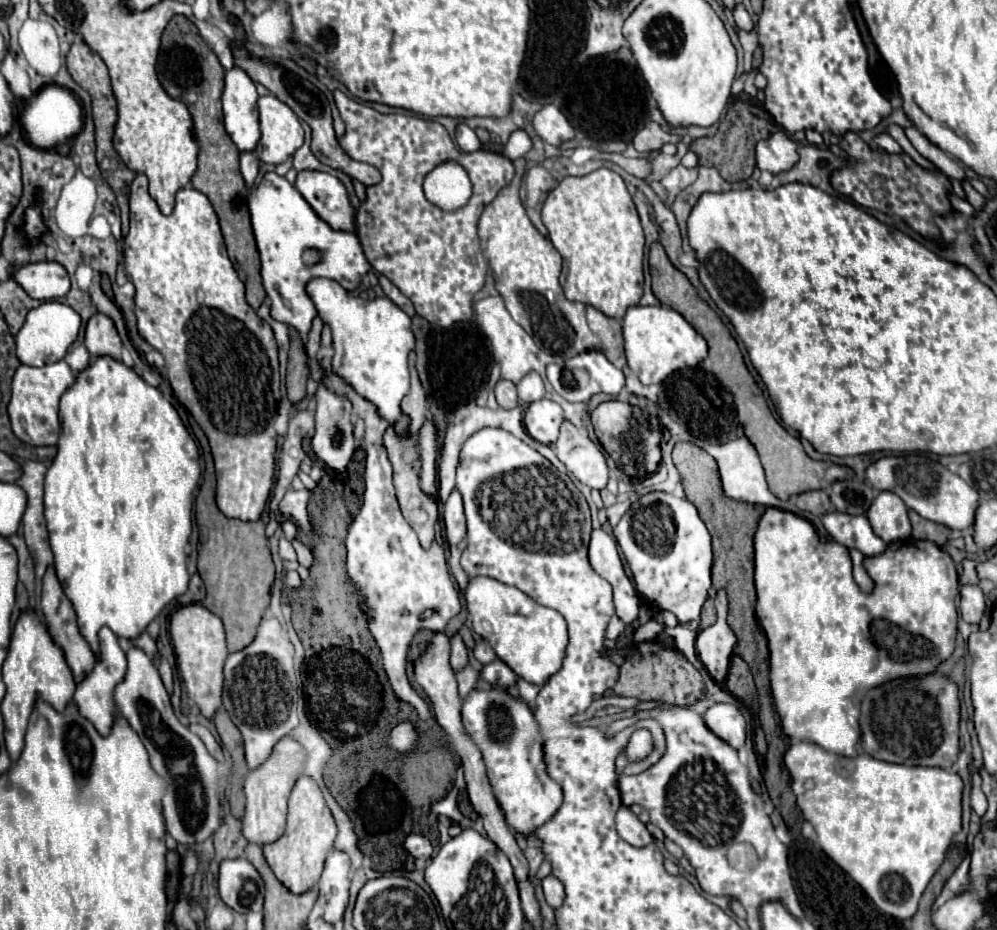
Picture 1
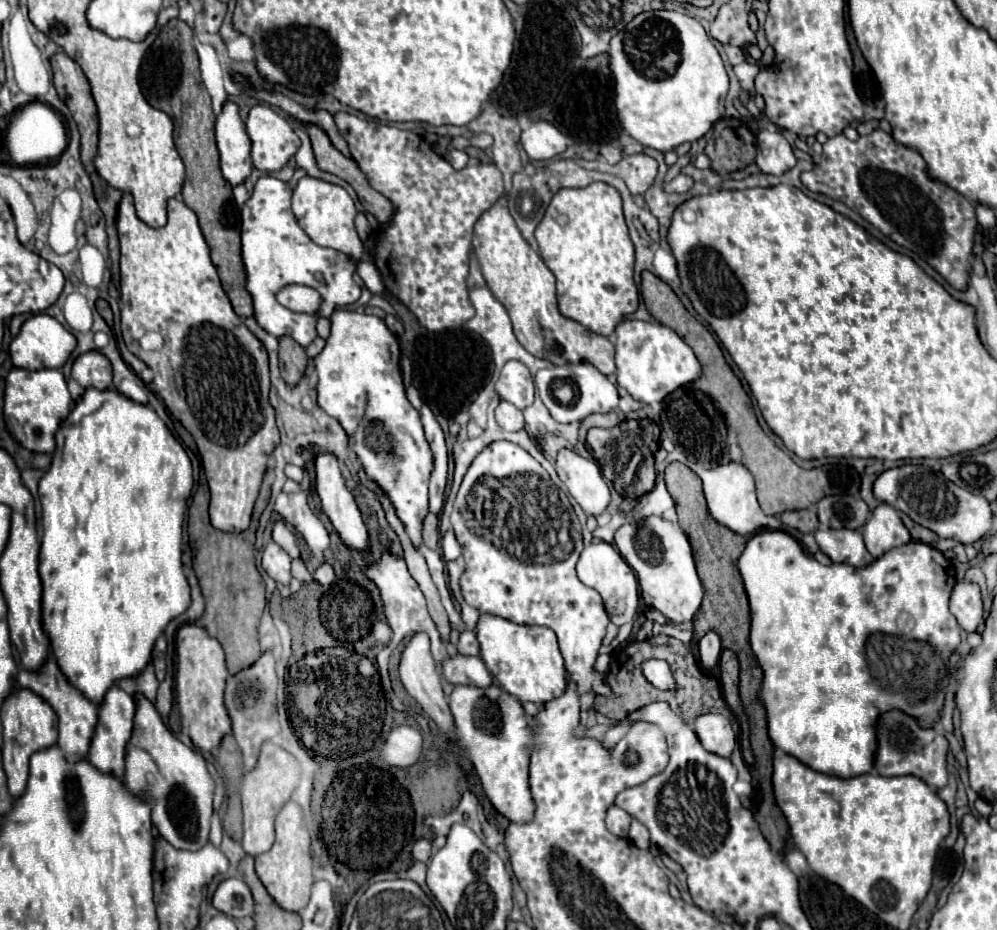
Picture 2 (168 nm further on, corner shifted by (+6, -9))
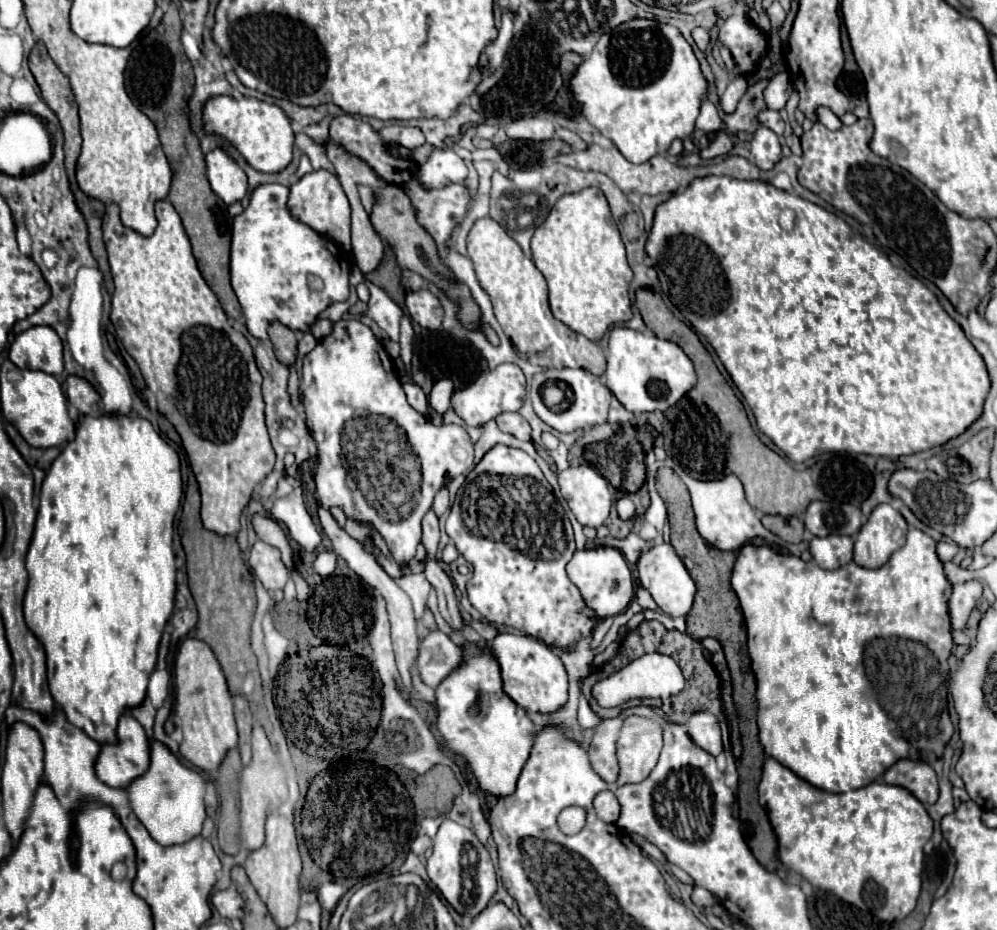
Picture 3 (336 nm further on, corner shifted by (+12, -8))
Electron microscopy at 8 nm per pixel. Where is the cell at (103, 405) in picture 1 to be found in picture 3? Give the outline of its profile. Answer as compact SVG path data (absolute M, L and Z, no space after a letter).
M104 414L98 418L82 416L76 424L74 440L66 442L60 456L52 462L40 494L40 508L36 516L36 530L32 536L32 544L26 556L26 570L30 574L26 598L24 598L24 618L26 626L34 632L34 636L42 642L46 650L46 668L48 668L48 684L56 704L64 710L66 718L82 728L90 738L98 744L116 742L116 724L126 708L138 706L146 696L148 678L156 666L156 654L160 636L164 632L166 622L174 614L176 602L176 566L172 552L172 536L174 536L174 516L180 508L182 498L182 474L178 454L166 444L166 440L154 430L154 426L142 416L122 416L122 414Z

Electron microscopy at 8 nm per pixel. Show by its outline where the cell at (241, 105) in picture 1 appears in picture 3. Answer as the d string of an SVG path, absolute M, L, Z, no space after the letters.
M214 148L206 154L206 168L210 186L224 200L224 204L244 198L248 190L246 174L224 148Z

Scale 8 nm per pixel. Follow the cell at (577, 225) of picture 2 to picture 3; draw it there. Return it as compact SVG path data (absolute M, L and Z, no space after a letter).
M586 188L576 194L564 194L554 204L546 222L542 222L532 236L532 260L548 282L552 314L574 332L580 332L586 338L598 342L610 324L626 322L632 318L632 306L628 296L632 270L626 262L626 248L610 214L608 200L600 188Z

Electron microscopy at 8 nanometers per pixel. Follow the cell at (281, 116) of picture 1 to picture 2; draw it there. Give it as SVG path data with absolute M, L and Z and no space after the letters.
M254 105L248 111L246 133L248 133L250 145L252 145L250 155L252 155L254 167L260 169L260 171L268 171L268 173L280 171L290 161L290 157L298 151L298 147L300 147L300 139L294 133L290 121L286 117L282 117L278 111L270 109L268 105Z

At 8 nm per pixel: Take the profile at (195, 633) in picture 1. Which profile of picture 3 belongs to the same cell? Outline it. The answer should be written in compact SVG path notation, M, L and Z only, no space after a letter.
M186 638L180 644L176 656L176 672L174 672L174 688L176 688L176 716L182 722L184 742L180 744L180 754L190 760L194 766L210 772L220 766L228 748L238 744L236 722L232 712L232 696L228 692L226 678L222 668L212 652L212 648L198 640Z

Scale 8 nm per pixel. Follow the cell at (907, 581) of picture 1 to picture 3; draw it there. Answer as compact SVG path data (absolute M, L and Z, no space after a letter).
M910 528L906 536L906 544L896 550L890 560L880 568L864 568L856 562L850 562L838 570L824 570L814 562L804 562L792 554L780 554L772 546L754 546L746 544L740 548L734 572L732 572L732 588L738 594L744 623L748 628L748 654L752 660L752 670L756 676L757 724L759 742L764 746L764 752L790 768L794 774L802 776L816 788L826 792L848 792L862 788L876 778L882 776L886 768L890 768L900 758L922 758L926 762L934 762L942 756L944 746L948 744L954 728L948 716L948 674L946 668L940 666L938 658L948 658L954 646L952 628L948 618L948 598L952 586L942 570L942 562L936 556L936 542L924 534L922 530Z

